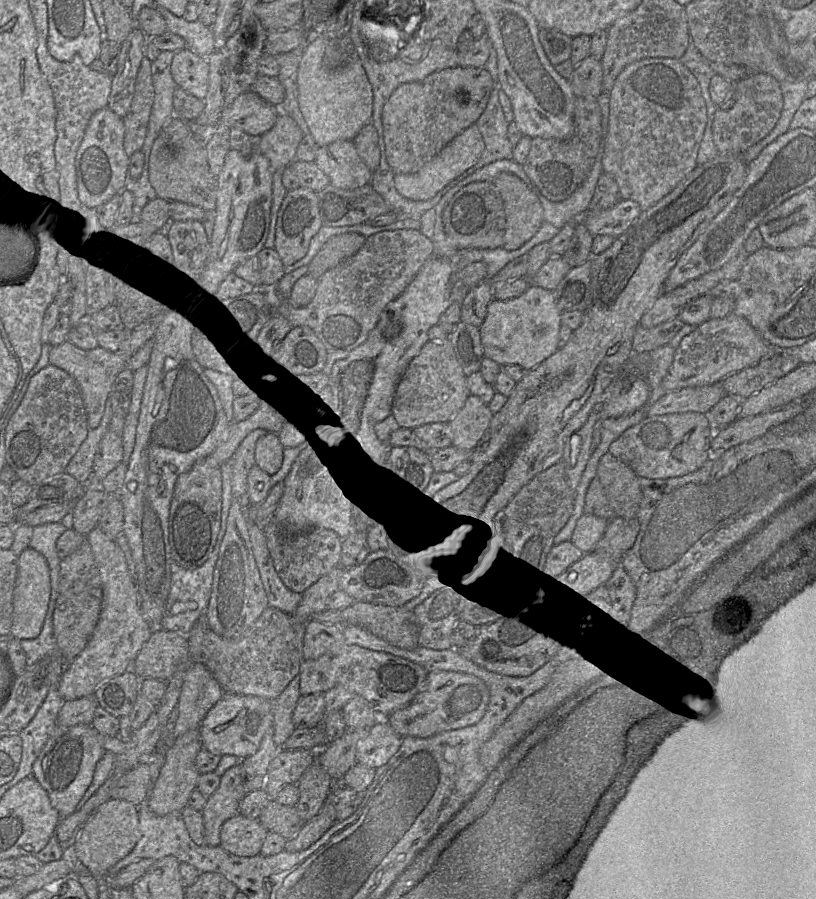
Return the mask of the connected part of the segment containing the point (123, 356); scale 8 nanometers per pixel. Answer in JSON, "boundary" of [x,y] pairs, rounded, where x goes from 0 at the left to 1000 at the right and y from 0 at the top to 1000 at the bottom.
{"boundary":[[[181,358],[158,369],[158,376],[142,390],[132,390],[123,385],[102,389],[85,378],[61,385],[60,405],[72,408],[87,417],[94,425],[102,451],[107,461],[109,477],[118,476],[125,466],[129,449],[142,418],[157,407],[159,398],[183,378],[188,378],[192,368],[192,358]]]}

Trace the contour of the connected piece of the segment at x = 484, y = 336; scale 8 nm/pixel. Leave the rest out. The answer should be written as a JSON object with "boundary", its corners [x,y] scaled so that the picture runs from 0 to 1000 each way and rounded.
{"boundary":[[[654,316],[634,331],[619,335],[603,333],[587,364],[592,397],[613,408],[634,406],[645,414],[652,412],[684,389],[688,348],[678,325]]]}

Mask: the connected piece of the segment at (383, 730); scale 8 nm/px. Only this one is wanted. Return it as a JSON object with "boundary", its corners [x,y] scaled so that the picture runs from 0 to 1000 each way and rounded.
{"boundary":[[[475,796],[451,811],[438,835],[438,850],[463,854],[487,838],[496,819],[479,806]]]}

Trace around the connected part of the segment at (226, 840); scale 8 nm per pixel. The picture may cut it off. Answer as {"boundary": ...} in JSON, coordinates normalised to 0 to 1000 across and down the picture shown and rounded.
{"boundary":[[[293,904],[272,918],[270,940],[292,952],[313,952],[320,948],[328,925],[317,911],[308,911]]]}

